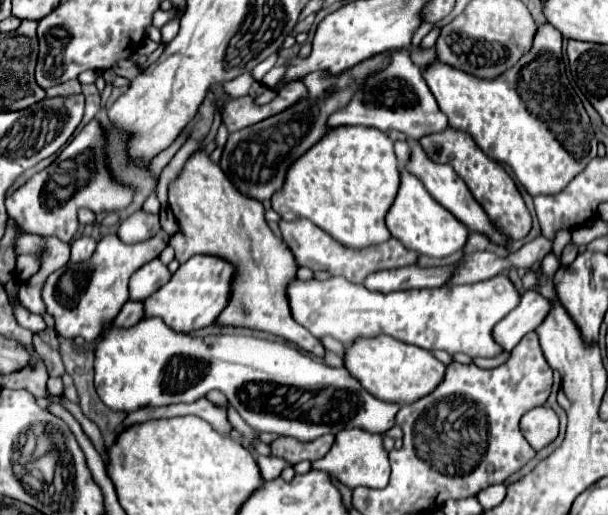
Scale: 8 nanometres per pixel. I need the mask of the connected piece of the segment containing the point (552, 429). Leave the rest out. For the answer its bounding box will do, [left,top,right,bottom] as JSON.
[521,405,559,451]

